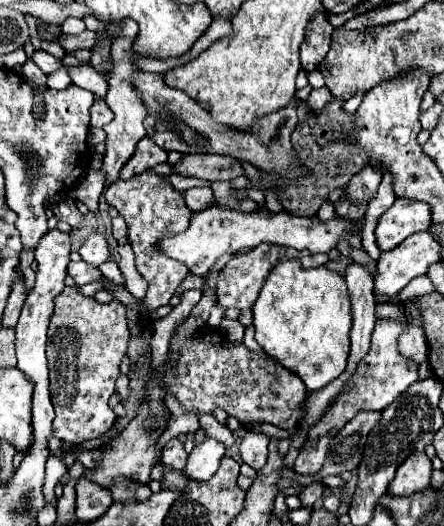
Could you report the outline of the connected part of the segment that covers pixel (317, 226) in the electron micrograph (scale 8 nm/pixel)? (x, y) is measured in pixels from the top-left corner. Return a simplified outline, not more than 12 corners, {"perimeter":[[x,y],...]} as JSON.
{"perimeter":[[268,209],[194,213],[160,251],[204,277],[224,253],[276,243],[328,253],[348,219]]}

